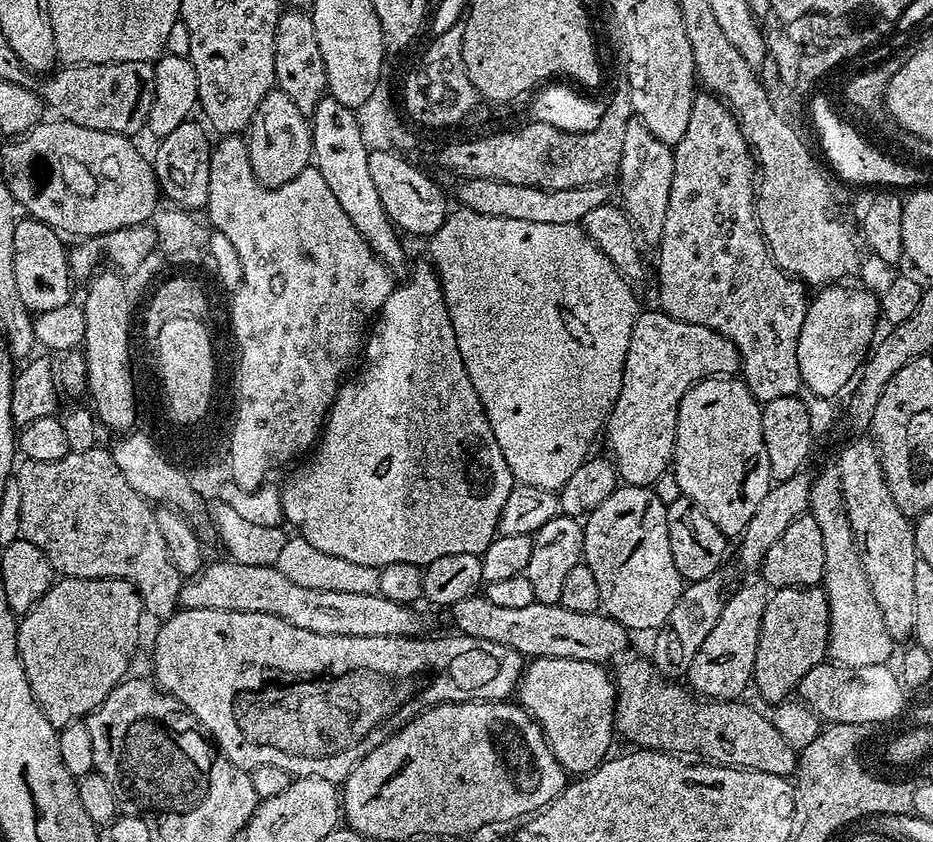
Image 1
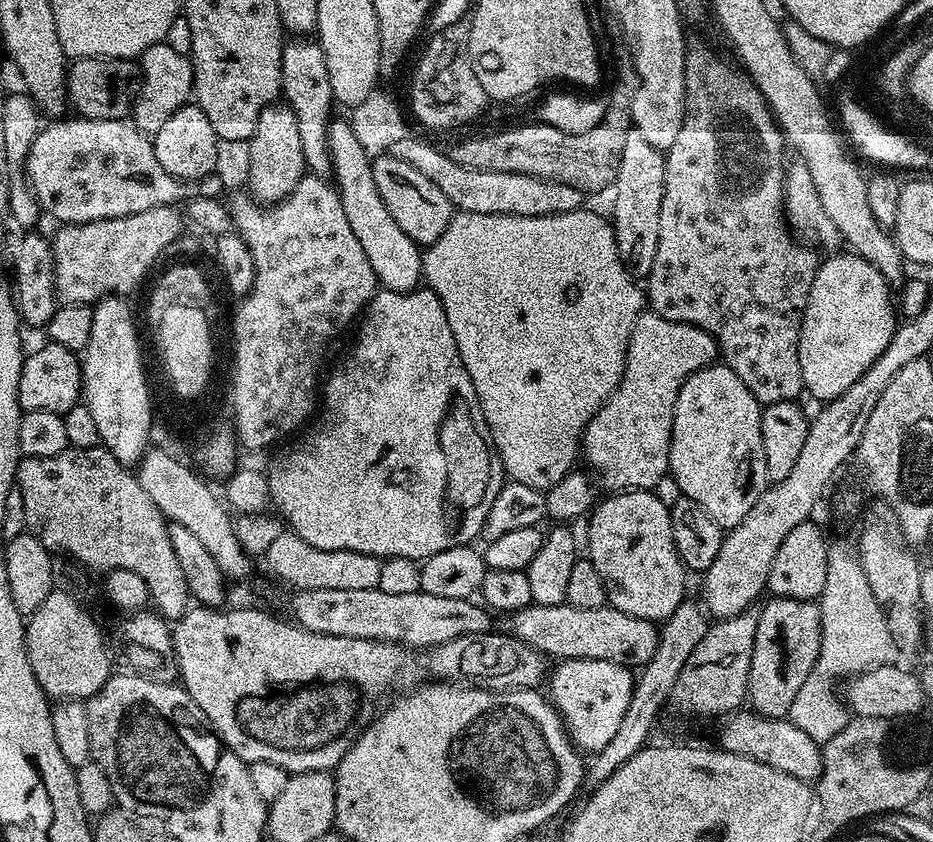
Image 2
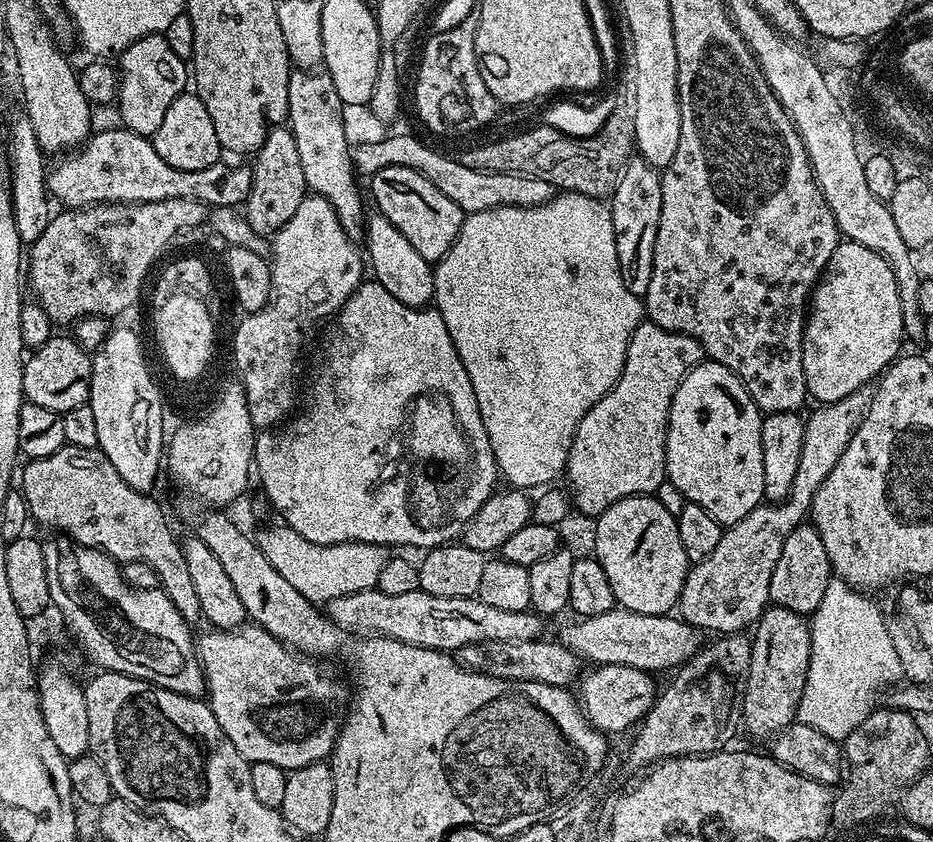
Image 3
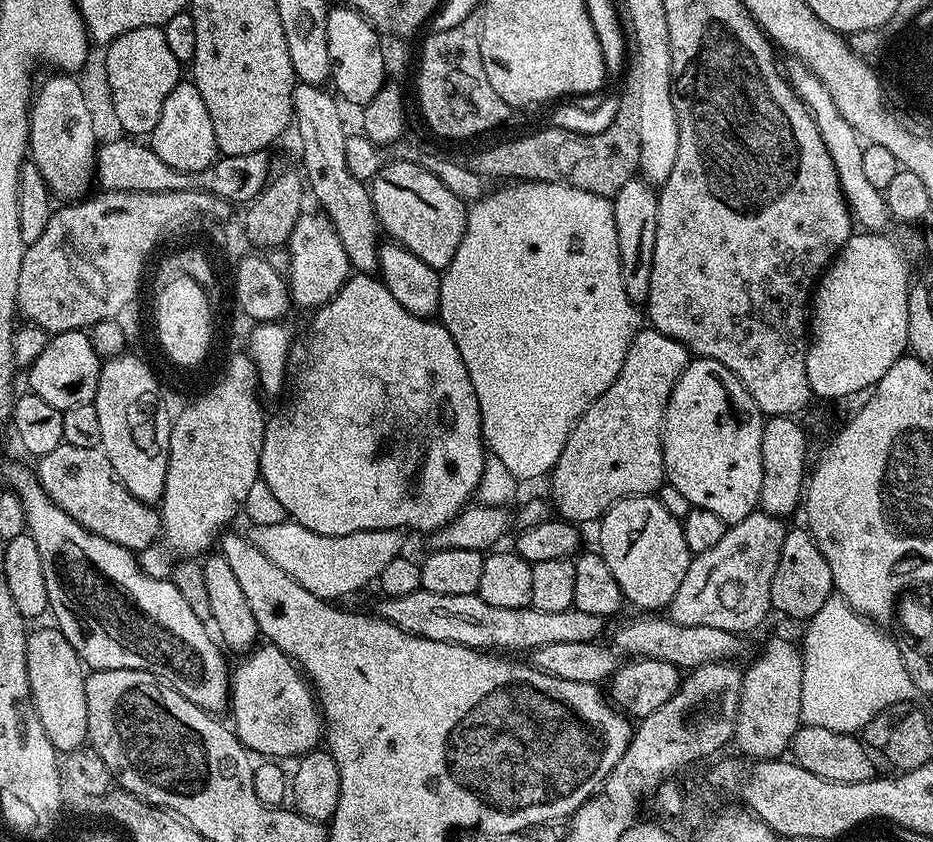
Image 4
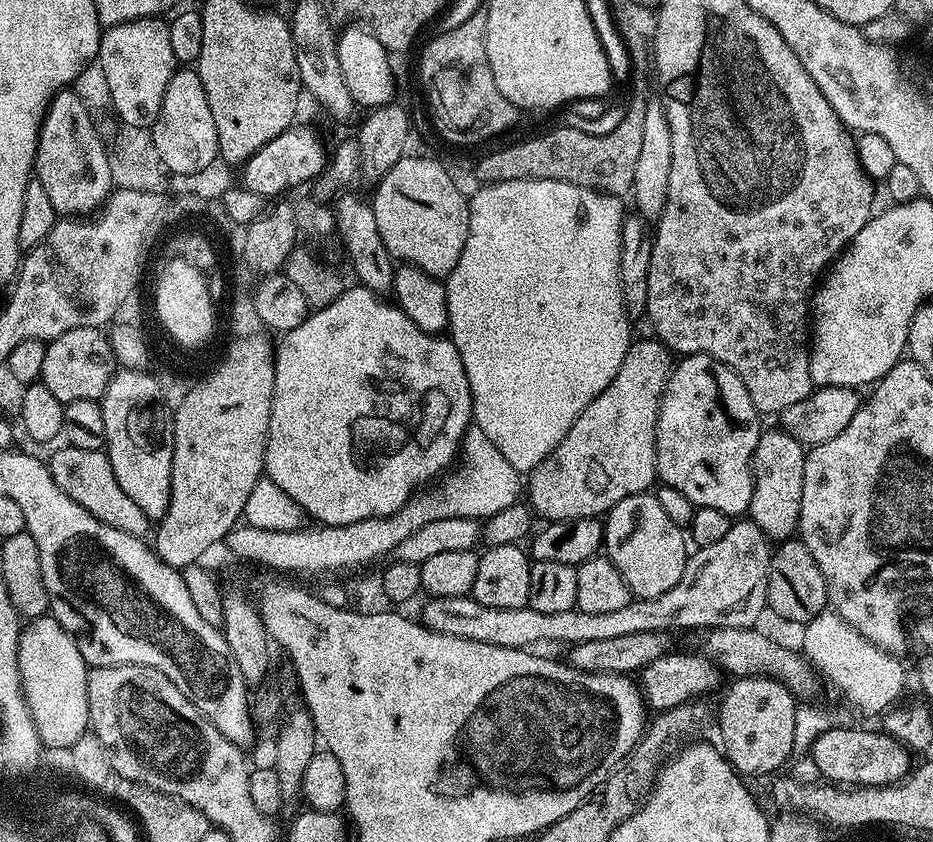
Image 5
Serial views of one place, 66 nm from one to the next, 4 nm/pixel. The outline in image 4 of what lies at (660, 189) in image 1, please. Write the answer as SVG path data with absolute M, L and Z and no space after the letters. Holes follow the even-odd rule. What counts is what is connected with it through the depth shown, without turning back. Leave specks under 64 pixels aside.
M633 178L611 197L614 226L618 230L618 258L622 266L622 286L632 303L647 305L650 294L650 270L654 262L654 238L658 230L658 192L643 178Z

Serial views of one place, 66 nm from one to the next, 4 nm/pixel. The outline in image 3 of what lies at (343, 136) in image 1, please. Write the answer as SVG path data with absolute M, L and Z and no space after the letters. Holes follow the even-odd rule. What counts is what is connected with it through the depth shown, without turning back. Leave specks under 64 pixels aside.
M379 214L369 215L364 225L362 244L366 249L366 260L370 265L371 275L382 286L386 286L386 290L390 290L390 294L394 294L398 302L411 308L422 308L433 303L433 265L426 258L422 258L422 254L418 254L418 250L414 250L410 242L406 242L406 238L398 231L398 226L394 226L394 222Z

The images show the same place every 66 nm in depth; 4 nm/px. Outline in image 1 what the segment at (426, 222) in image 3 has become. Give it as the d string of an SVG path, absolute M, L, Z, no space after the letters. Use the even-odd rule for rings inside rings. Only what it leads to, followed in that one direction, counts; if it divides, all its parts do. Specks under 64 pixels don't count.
M378 149L376 151L369 151L370 175L374 181L375 188L378 190L378 198L382 198L382 206L386 210L386 214L401 233L407 234L409 232L412 236L431 238L442 226L444 219L448 217L450 205L444 201L443 190L426 173L419 172L410 161L403 160L400 156L403 155L396 150L388 151L386 149Z

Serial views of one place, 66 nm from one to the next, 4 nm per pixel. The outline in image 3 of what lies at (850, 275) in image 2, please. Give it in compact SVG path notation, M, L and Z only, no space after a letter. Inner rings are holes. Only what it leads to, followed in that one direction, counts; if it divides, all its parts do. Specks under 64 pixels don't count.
M841 239L810 293L810 311L804 322L802 374L806 374L809 397L820 404L833 404L838 398L846 398L846 394L854 394L863 384L872 384L901 355L900 340L904 339L902 306L891 266L874 250Z

